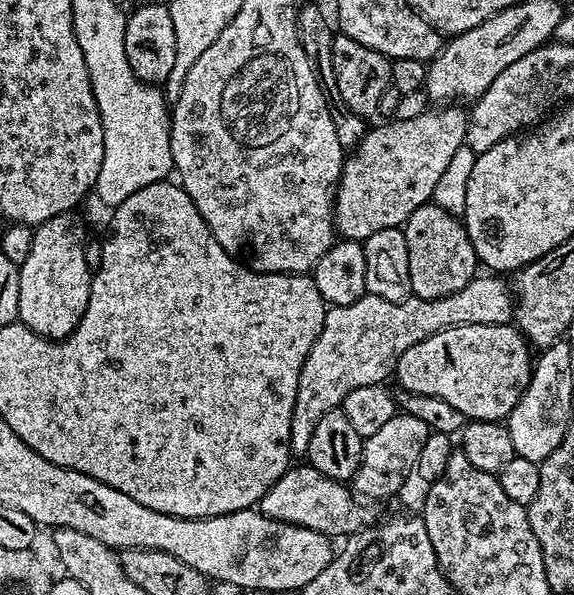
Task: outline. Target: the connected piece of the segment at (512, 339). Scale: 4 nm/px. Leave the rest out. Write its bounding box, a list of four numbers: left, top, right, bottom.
[395,324,533,422]

